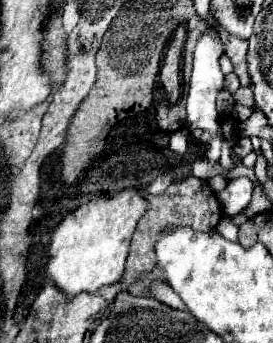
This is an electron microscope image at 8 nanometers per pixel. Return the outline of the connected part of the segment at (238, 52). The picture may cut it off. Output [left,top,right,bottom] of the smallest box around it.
[226,37,250,87]

